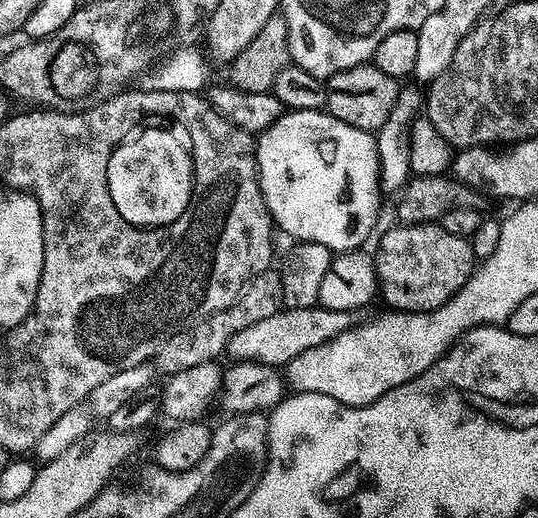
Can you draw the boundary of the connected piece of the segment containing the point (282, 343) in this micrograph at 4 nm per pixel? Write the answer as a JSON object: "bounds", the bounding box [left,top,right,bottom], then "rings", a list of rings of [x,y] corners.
{"bounds":[228,306,365,367],"rings":[[[315,306],[313,308],[284,308],[267,319],[261,319],[252,327],[239,332],[230,340],[228,356],[238,361],[257,361],[263,365],[285,367],[299,354],[313,347],[321,347],[321,343],[329,343],[342,333],[356,329],[365,321],[364,310],[333,311]]]}

